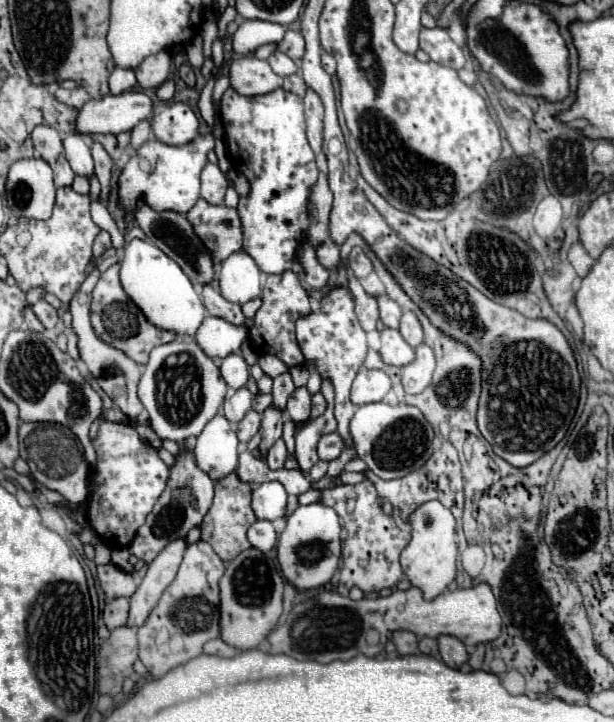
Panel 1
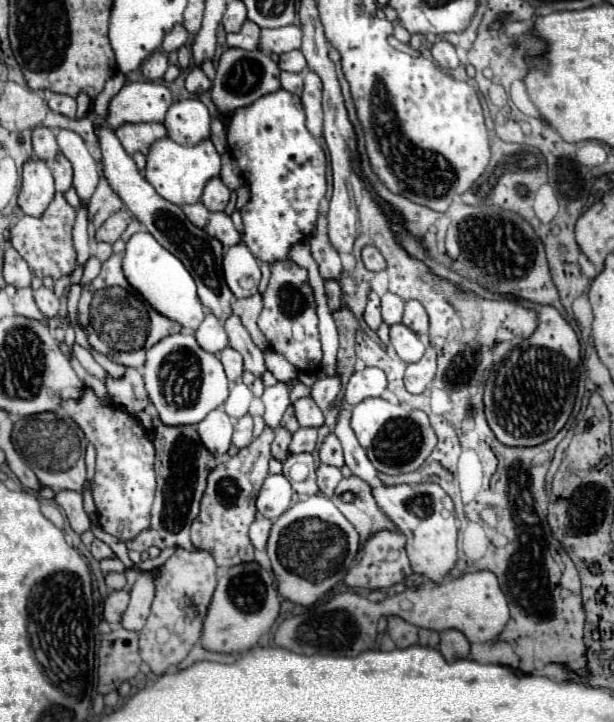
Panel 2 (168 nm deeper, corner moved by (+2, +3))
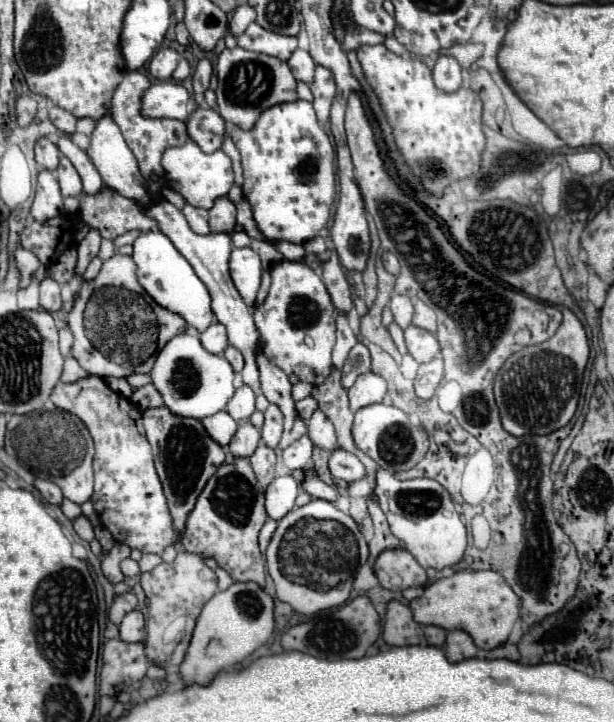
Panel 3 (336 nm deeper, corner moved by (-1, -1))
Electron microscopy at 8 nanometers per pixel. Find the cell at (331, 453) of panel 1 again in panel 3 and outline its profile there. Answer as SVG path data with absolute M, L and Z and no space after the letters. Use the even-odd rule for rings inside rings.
M336 448L330 454L328 468L330 468L330 474L334 478L342 478L346 482L354 482L354 480L360 480L360 478L366 476L364 464L354 454L350 454L350 452L342 450L342 448Z

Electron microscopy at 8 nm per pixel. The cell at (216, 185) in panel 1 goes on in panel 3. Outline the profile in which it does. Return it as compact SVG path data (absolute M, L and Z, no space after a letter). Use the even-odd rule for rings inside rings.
M224 196L216 200L210 208L210 230L212 232L232 232L236 224L236 206Z

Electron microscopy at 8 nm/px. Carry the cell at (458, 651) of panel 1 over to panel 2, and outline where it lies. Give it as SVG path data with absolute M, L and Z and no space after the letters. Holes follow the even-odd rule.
M443 630L439 652L445 656L447 662L455 662L467 658L469 654L469 640L459 630Z

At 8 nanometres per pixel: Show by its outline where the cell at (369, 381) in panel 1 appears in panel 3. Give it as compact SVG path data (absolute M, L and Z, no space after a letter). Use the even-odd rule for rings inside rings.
M374 372L362 374L358 376L358 380L354 382L354 386L348 390L348 398L350 398L350 408L356 412L364 406L382 402L386 394L386 380Z

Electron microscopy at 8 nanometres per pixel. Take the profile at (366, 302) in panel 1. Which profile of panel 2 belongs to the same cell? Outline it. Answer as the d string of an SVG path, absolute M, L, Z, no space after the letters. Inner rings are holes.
M371 292L371 296L369 296L369 302L367 302L367 310L365 310L365 322L367 322L367 326L371 328L371 330L377 330L379 328L379 324L383 322L381 320L381 300L379 300L379 296L375 294L375 292Z

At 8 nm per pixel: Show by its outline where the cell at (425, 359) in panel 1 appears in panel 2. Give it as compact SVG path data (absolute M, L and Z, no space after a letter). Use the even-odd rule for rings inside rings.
M427 348L425 356L415 362L415 364L409 364L407 366L407 372L405 372L405 388L411 392L411 394L421 394L427 390L427 386L433 382L435 378L435 370L437 370L437 362L435 362L435 350L433 348Z

